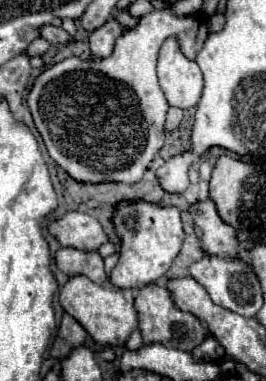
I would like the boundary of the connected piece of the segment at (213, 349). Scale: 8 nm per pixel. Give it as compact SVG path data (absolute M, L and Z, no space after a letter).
M206 339L202 345L198 345L192 355L198 359L198 361L204 361L204 363L210 363L210 361L218 361L224 357L224 349L216 343L216 339Z

